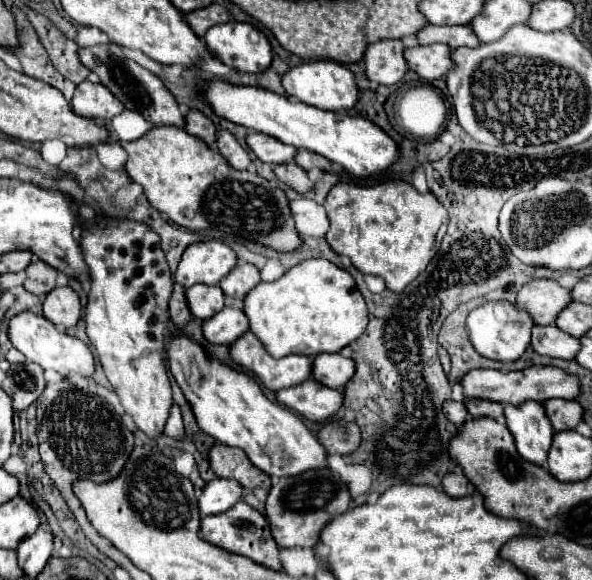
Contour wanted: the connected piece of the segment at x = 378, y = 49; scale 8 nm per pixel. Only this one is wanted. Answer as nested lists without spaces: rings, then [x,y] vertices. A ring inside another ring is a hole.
[[[400,40],[374,42],[364,52],[366,78],[374,84],[396,84],[408,70],[404,62],[404,44]]]

